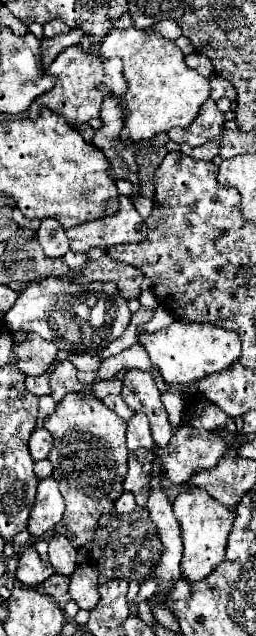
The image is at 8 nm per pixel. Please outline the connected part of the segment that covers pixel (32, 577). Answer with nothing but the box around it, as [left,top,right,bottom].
[17,546,55,586]

